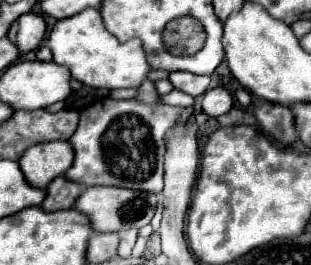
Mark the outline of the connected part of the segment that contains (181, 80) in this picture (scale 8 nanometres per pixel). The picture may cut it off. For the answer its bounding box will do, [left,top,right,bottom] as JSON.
[169,71,209,97]

